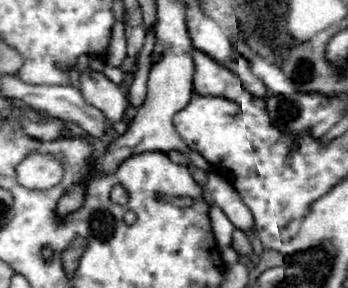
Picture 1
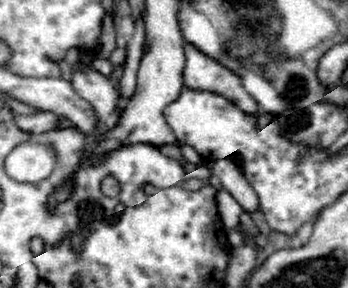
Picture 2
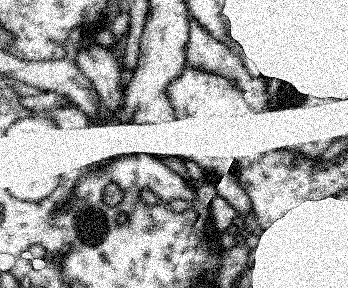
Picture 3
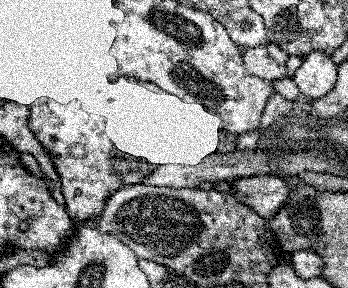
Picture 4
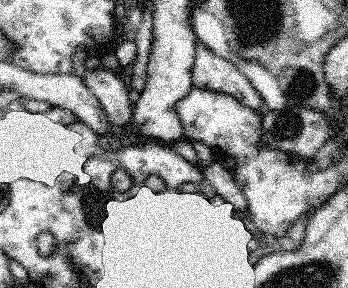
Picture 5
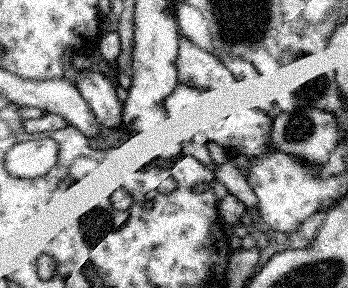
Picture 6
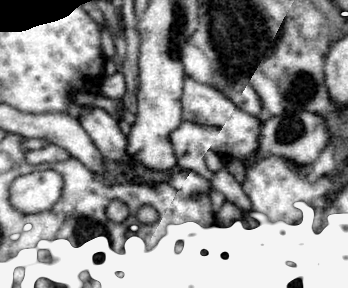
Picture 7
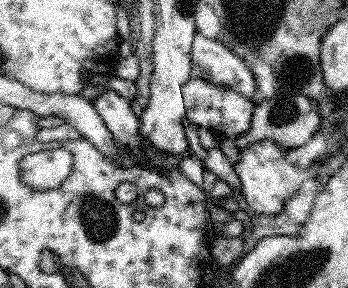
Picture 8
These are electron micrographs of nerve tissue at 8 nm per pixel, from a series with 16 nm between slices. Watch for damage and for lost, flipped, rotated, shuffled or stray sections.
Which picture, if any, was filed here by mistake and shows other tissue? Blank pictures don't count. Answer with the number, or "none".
4

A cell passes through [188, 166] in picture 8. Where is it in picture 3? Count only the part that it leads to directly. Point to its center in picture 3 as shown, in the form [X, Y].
[176, 164]

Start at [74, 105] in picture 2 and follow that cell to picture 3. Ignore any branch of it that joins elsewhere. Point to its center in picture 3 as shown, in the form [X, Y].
[60, 76]

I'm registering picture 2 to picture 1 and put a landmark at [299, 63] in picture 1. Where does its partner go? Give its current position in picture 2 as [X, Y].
[292, 80]

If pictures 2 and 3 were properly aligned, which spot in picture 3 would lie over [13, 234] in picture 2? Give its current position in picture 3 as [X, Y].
[13, 242]

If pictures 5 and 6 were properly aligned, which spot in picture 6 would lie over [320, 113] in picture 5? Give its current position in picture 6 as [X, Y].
[332, 113]

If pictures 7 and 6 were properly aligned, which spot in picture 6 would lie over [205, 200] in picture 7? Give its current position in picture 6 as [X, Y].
[209, 191]

